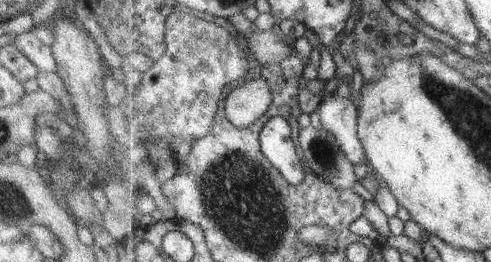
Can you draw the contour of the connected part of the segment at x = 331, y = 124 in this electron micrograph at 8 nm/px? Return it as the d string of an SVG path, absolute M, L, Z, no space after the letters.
M333 92L323 97L319 110L323 127L335 134L346 155L352 159L352 163L356 167L366 165L369 173L379 176L378 171L368 159L368 153L359 135L358 106L355 101L351 97L344 97L340 93Z

